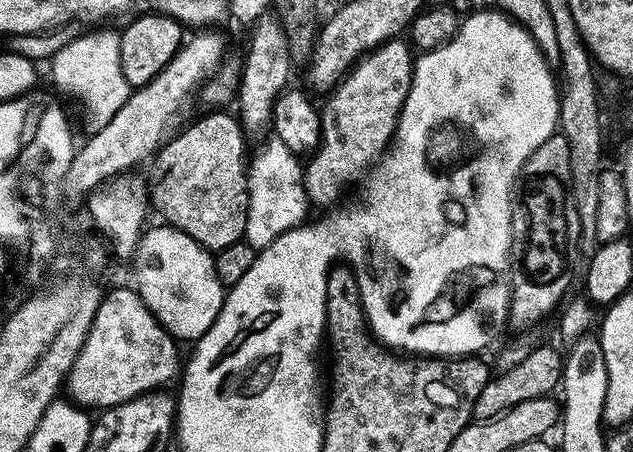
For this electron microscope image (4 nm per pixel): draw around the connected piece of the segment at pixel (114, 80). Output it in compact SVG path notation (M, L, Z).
M93 31L90 35L81 35L78 39L70 38L51 61L53 83L65 95L78 99L89 114L89 131L96 133L107 129L115 121L119 109L127 101L135 88L123 77L123 67L119 62L121 36L113 31Z

